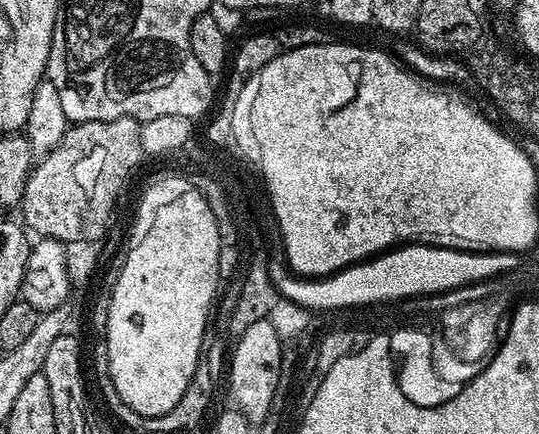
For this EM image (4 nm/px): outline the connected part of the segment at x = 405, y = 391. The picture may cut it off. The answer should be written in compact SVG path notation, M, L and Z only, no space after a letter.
M437 329L435 333L430 333L430 337L426 337L426 333L401 333L397 337L378 337L378 341L386 341L386 357L390 357L390 373L396 396L402 397L402 401L406 401L410 409L418 409L418 413L434 413L434 409L455 405L458 397L463 397L466 389L472 388L474 381L478 381L478 376L484 375L483 369L476 369L466 379L460 381L446 379L432 361L436 335L443 335L443 330Z

